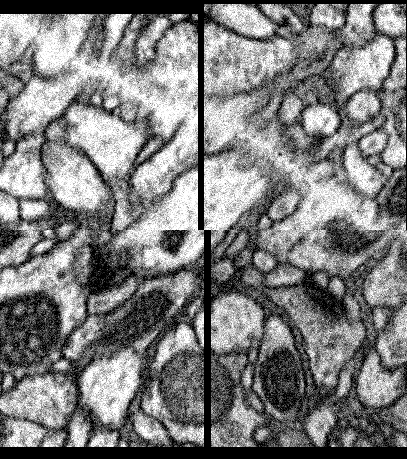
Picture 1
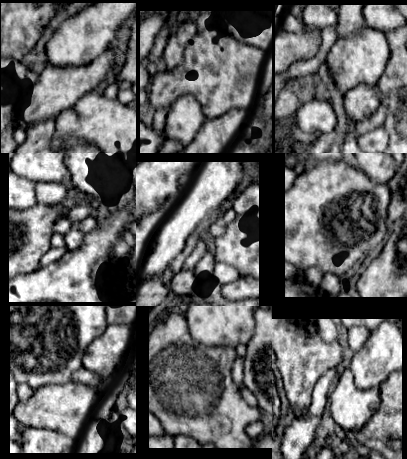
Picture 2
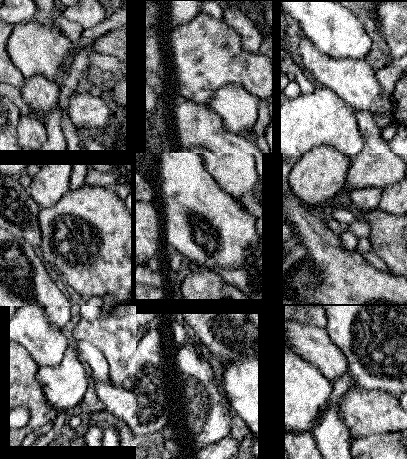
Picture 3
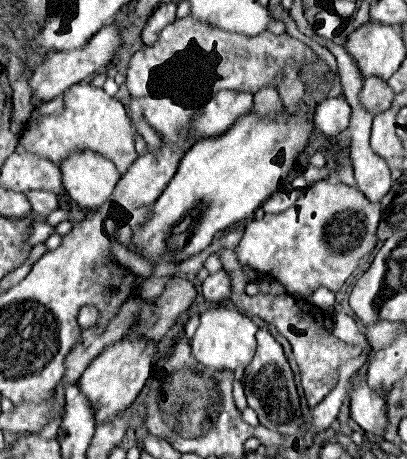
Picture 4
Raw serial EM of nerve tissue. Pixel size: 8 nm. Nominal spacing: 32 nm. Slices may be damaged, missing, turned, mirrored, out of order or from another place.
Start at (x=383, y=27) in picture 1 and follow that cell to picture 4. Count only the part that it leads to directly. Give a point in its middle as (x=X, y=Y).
(x=391, y=9)

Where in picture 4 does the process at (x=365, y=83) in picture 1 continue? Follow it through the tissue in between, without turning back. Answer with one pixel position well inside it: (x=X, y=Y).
(x=379, y=48)

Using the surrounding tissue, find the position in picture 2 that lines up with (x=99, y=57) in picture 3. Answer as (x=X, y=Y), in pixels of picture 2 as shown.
(x=307, y=62)

